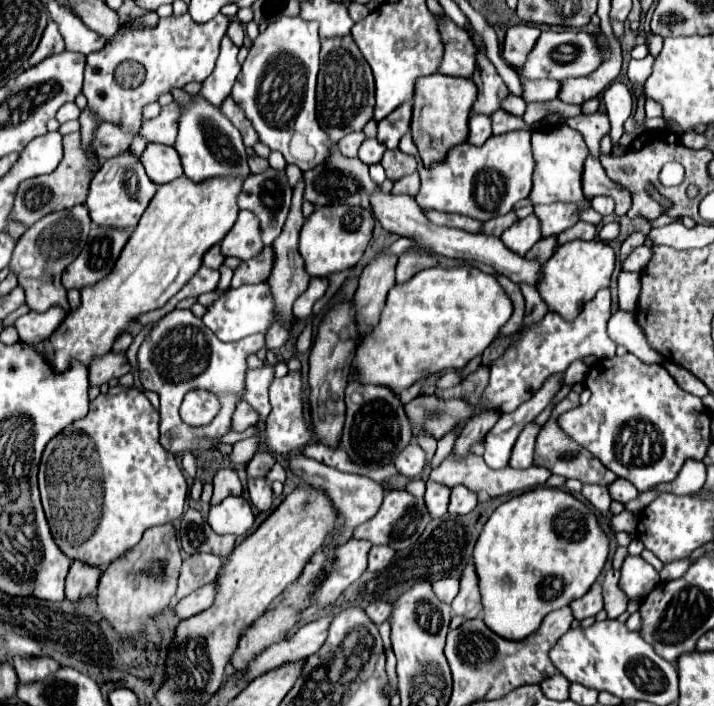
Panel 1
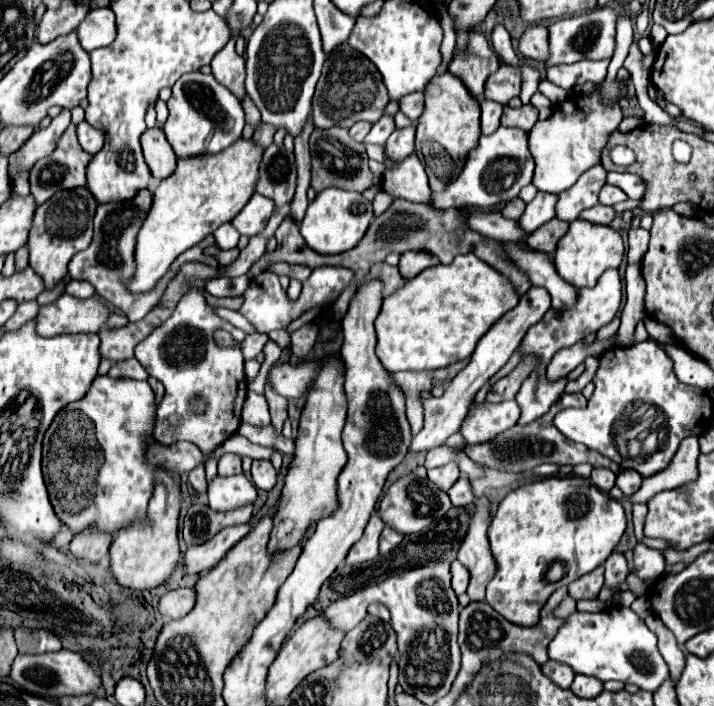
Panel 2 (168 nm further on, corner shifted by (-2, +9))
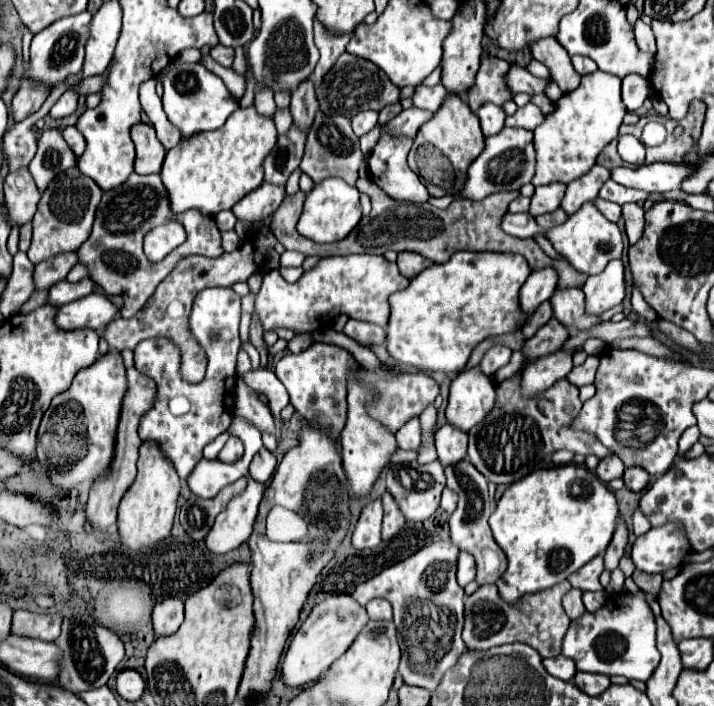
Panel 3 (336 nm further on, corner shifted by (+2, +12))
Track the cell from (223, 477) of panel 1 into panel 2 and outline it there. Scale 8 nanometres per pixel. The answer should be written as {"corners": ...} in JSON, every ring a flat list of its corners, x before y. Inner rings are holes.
{"corners":[[222,455,220,461,218,461,218,475,222,477,232,477,232,475,238,475,242,473,242,461,238,455]]}

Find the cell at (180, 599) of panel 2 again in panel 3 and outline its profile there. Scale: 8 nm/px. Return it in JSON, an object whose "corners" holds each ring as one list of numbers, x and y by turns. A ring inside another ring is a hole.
{"corners":[[164,598,154,606,152,624,156,636,174,634,184,620,184,602,180,598]]}

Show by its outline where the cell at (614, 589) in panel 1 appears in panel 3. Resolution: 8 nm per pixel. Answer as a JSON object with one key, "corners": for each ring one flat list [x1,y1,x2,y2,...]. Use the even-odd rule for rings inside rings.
{"corners":[[620,518,618,520,618,526,616,526,616,532,606,548,606,554,604,554,604,564,608,570,616,570,618,568,618,562,620,558,624,556,624,548,628,544,628,528,626,528,626,522]]}

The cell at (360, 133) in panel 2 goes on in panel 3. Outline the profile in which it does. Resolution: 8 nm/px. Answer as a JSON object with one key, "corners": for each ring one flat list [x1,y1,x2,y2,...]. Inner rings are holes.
{"corners":[[374,110,358,112,358,114,352,118,352,130,354,130,356,136,368,134,376,124,378,124,378,114,376,114]]}

